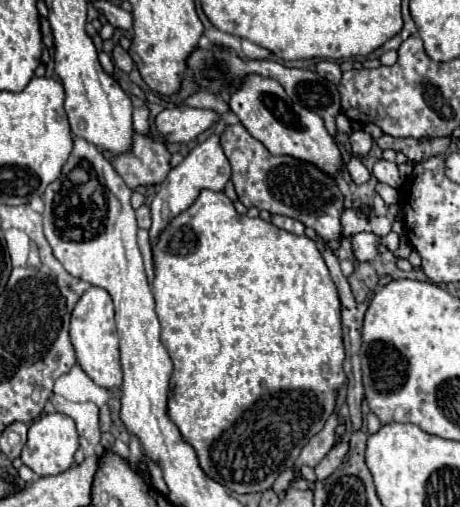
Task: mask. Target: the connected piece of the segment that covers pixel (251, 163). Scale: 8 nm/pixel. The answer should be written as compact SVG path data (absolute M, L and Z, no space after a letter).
M241 123L225 127L219 141L233 169L231 181L245 207L267 209L271 215L297 219L305 227L315 229L325 241L341 239L341 213L345 209L345 197L335 177L323 173L313 163L289 155L269 155L265 145L257 141Z

